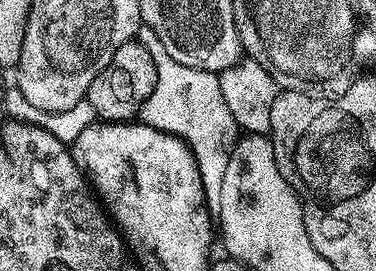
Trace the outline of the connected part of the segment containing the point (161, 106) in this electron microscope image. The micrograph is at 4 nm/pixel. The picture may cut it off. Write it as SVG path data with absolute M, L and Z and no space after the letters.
M140 26L137 39L145 45L145 49L149 49L149 57L153 57L157 65L157 81L153 85L153 93L143 102L138 118L153 129L176 135L190 147L199 166L207 209L211 213L218 212L225 169L229 166L229 157L235 143L241 137L240 127L235 123L221 95L219 76L213 71L193 69L173 61L153 29Z

